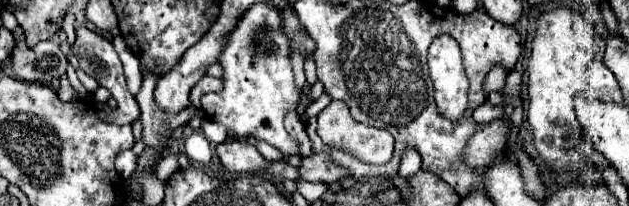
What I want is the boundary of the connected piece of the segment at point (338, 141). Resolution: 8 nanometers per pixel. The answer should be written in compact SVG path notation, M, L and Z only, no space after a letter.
M333 99L321 113L319 113L319 127L317 127L317 133L319 137L331 145L331 147L339 147L339 149L347 149L351 151L353 155L359 157L359 161L363 163L375 163L375 165L381 165L381 163L387 163L393 155L393 135L385 129L377 129L377 127L369 127L369 125L363 125L363 123L357 123L347 105L343 101L337 101Z

